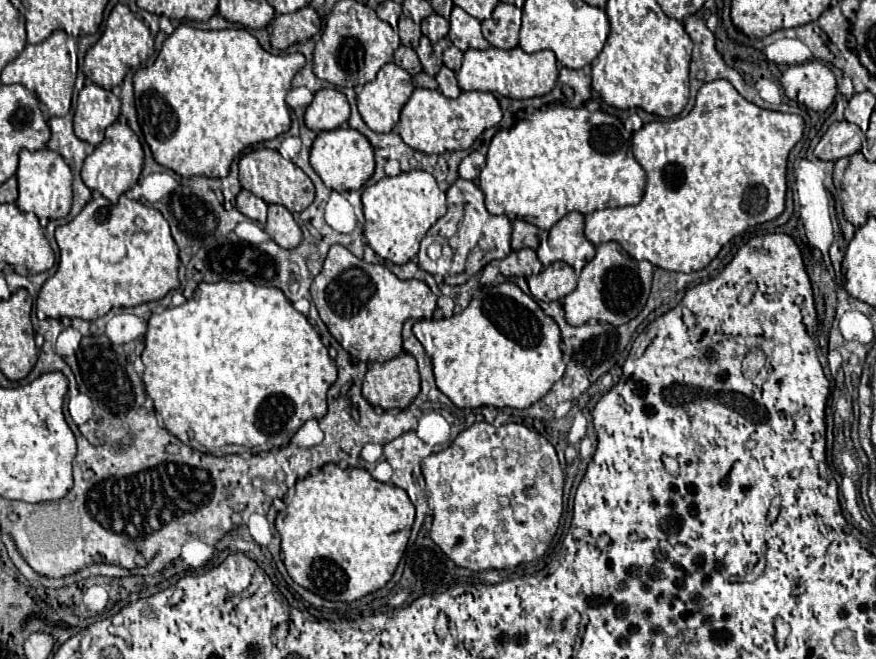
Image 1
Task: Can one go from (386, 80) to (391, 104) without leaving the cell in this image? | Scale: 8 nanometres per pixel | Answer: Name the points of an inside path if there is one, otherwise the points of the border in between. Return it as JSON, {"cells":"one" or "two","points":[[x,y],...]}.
{"cells":"one","points":[[380,97]]}

